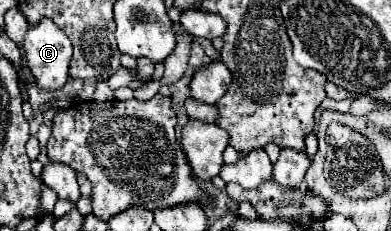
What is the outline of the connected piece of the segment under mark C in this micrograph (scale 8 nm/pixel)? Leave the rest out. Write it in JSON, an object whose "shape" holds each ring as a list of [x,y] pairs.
{"shape":[[[43,18],[39,26],[27,28],[23,54],[39,88],[61,90],[65,86],[73,48],[67,34],[55,22]]]}

